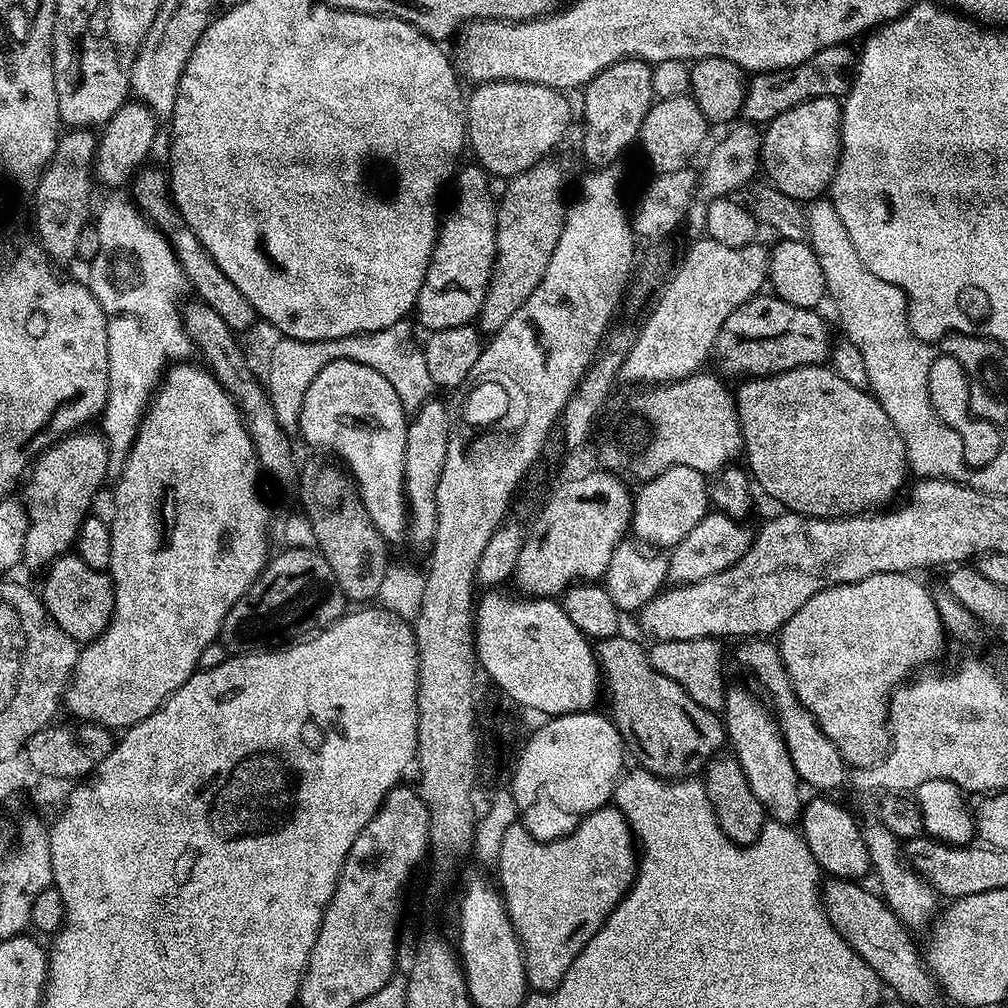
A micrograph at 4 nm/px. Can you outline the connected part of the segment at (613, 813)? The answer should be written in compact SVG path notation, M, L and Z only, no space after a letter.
M615 806L594 810L590 818L579 821L567 836L541 842L529 834L518 822L506 830L505 838L496 858L496 872L500 875L498 891L504 908L524 949L524 973L532 992L552 992L566 978L570 962L582 954L586 942L598 934L606 918L620 904L620 899L632 887L636 879L638 852L634 847L632 827L628 819Z

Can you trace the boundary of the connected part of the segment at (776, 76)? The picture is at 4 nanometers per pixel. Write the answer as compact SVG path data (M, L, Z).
M835 44L826 50L818 50L806 62L793 68L779 68L773 72L757 72L747 81L742 116L749 124L766 126L778 114L786 114L794 106L807 100L831 96L840 98L852 87L854 52L848 44Z

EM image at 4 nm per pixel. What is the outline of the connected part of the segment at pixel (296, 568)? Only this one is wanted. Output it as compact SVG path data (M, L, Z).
M285 547L283 551L277 556L275 553L269 559L260 577L250 586L250 590L246 590L246 594L238 598L238 602L234 602L230 614L226 614L224 624L220 627L219 639L226 645L229 653L247 654L275 650L289 642L299 641L305 634L327 628L345 615L346 601L338 586L338 578L334 578L334 570L330 570L330 562L326 562L326 558L313 549Z

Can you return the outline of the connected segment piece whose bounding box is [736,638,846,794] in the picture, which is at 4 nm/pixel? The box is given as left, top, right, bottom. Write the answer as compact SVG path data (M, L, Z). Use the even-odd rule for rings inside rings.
M748 638L737 650L736 656L752 671L752 676L764 687L763 695L774 713L776 723L780 725L780 732L784 735L786 746L790 750L790 758L794 762L794 770L800 775L801 781L812 788L817 788L817 793L832 794L835 788L846 784L846 765L842 754L826 734L818 726L818 722L798 702L794 690L790 686L790 678L786 674L786 666L780 657L780 649L771 639ZM772 643L772 644L771 644ZM768 695L768 696L767 696Z

